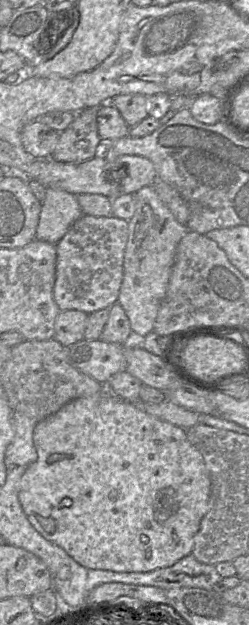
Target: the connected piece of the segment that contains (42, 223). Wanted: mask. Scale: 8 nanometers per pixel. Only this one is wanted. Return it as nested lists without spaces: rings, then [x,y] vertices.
[[[46,188],[36,239],[56,245],[82,215],[77,195]]]

